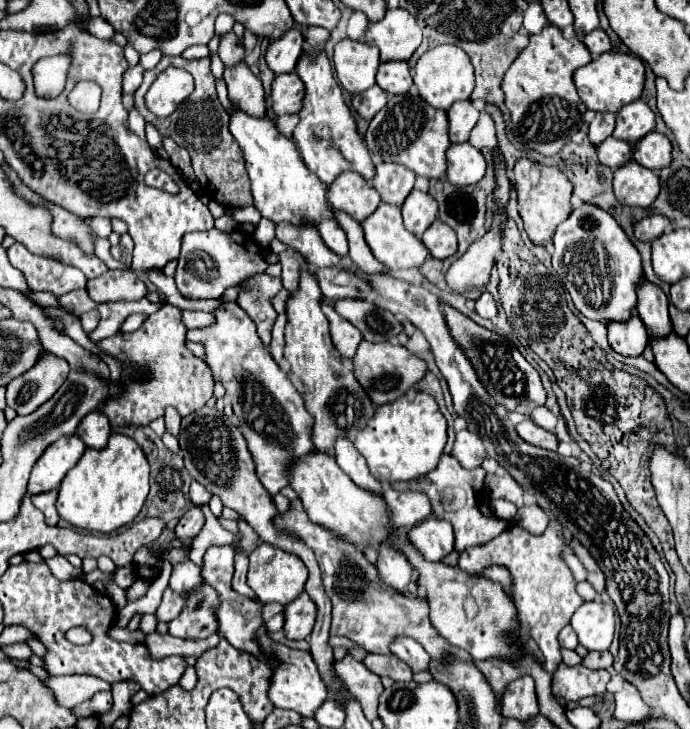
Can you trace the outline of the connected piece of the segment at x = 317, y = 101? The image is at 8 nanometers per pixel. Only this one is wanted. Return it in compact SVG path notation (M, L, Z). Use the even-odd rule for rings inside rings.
M321 50L315 59L306 51L298 62L298 76L306 84L304 108L300 110L300 124L294 128L294 142L298 144L306 166L320 178L324 184L332 184L340 172L352 170L362 174L368 182L374 178L374 162L370 152L356 130L356 120L342 98L342 90L336 84L330 68L330 60L325 50Z

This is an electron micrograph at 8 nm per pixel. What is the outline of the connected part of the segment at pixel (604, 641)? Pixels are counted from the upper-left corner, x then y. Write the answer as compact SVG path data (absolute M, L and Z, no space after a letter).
M584 602L572 616L572 628L588 650L608 650L614 638L614 610L604 602Z

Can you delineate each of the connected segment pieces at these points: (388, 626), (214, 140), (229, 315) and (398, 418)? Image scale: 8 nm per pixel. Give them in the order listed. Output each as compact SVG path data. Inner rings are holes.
M292 500L290 510L276 518L276 524L280 528L288 528L290 532L296 532L316 554L316 560L322 570L322 580L326 586L326 594L332 600L332 628L330 634L344 636L352 640L356 646L364 648L366 652L378 652L388 654L388 646L396 636L410 636L418 640L424 650L432 658L444 658L448 654L470 660L468 652L462 648L456 648L448 644L430 624L428 618L428 602L420 598L412 598L408 594L398 594L386 584L380 582L374 564L368 564L364 554L354 546L342 542L338 536L330 534L318 524L312 524L302 508L300 500Z
M164 56L154 70L144 72L144 82L134 92L134 106L140 110L140 114L146 118L146 122L152 122L160 130L162 136L172 138L178 146L188 150L196 178L206 188L206 192L212 200L216 200L218 204L222 204L226 208L242 208L242 206L252 204L250 180L248 180L248 174L244 168L244 158L242 158L240 146L236 144L234 136L228 130L228 112L224 110L224 106L220 104L220 100L216 96L214 76L210 72L208 56L200 58L200 60L186 60L182 56L176 56L176 58ZM168 66L178 66L178 68L184 68L186 72L190 72L194 76L194 92L188 96L188 100L184 100L184 104L180 108L176 108L176 112L172 112L172 116L160 118L160 116L152 116L152 112L148 112L144 96L148 92L150 84L154 82L154 78Z
M224 302L214 312L214 316L216 324L202 330L188 330L186 340L202 342L206 346L206 364L210 366L214 380L222 382L226 394L232 398L232 408L236 418L240 420L240 428L248 442L248 450L256 462L258 478L262 486L268 490L268 494L276 496L284 486L288 486L290 466L302 456L316 452L316 446L312 444L312 416L308 416L308 410L304 408L304 398L288 380L288 374L284 374L284 370L272 360L270 352L264 348L262 340L256 334L256 324L252 324L248 314L236 302Z
M412 390L394 402L376 408L372 420L360 430L354 444L366 458L372 476L380 482L414 480L436 468L442 450L446 446L446 418L438 410L436 400L426 394Z

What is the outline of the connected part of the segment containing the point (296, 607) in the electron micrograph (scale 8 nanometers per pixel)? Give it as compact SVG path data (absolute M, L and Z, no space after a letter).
M302 592L294 602L286 606L286 624L284 624L286 638L308 640L314 622L316 622L316 604L306 592Z

